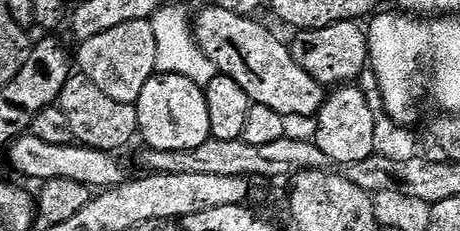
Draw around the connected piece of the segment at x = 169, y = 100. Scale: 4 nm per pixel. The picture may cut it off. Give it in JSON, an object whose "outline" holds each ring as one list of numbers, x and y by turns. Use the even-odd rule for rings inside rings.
{"outline":[[159,72,145,82,145,90,139,95,139,136,147,148,156,148,162,152,177,150,197,150,210,140,211,126,207,93,197,82,181,74]]}

